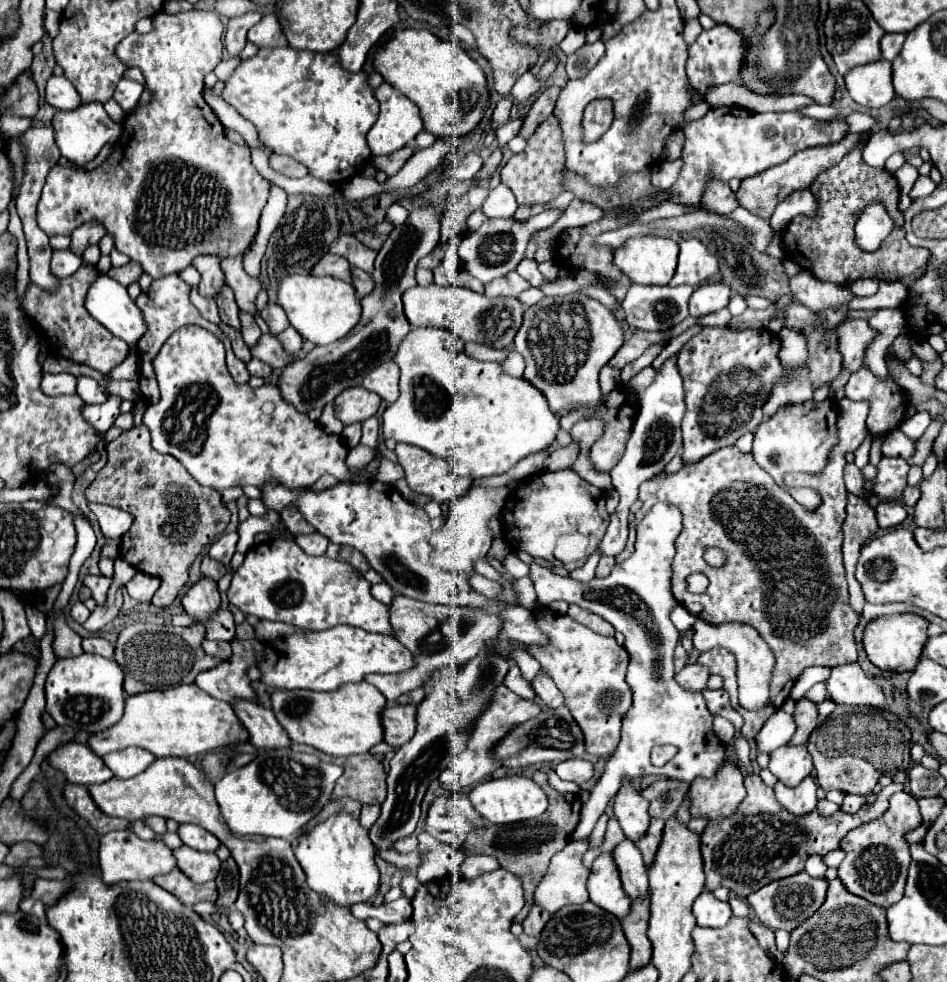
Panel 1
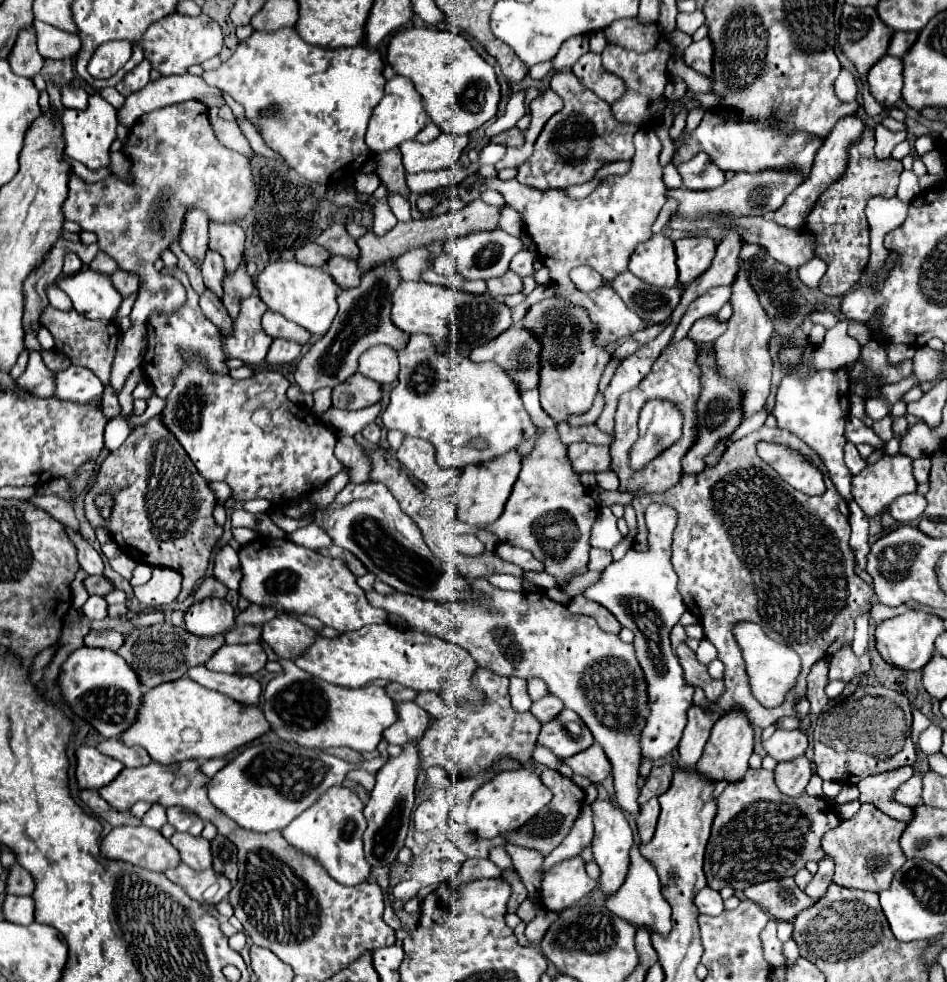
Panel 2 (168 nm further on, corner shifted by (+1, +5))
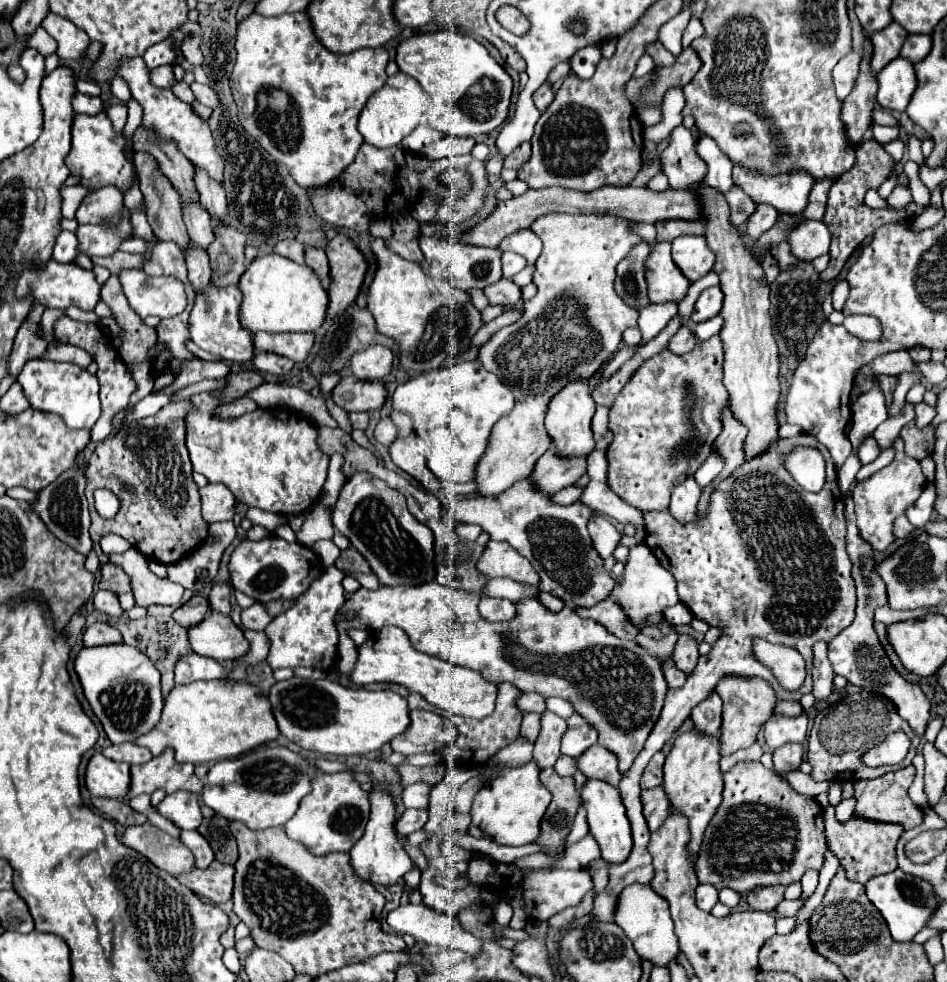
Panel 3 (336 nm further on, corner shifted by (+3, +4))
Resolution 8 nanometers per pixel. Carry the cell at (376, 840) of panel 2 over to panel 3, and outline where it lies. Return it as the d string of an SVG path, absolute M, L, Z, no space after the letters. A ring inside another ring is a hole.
M376 790L370 794L370 822L366 826L364 836L352 846L352 856L350 856L350 866L354 868L354 874L362 878L364 882L370 884L380 884L380 886L392 886L398 880L402 880L404 874L412 872L416 864L412 858L406 854L404 846L400 844L400 838L394 832L394 800L386 790Z

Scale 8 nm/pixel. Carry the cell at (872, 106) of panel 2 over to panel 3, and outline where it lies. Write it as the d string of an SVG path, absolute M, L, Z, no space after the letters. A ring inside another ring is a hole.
M890 24L888 28L880 32L872 32L870 40L874 44L874 56L872 56L872 70L880 72L888 62L900 56L900 48L906 40L908 32L900 24Z

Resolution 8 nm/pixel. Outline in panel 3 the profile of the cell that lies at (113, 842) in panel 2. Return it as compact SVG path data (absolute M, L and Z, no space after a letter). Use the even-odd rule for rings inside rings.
M152 824L126 828L122 842L144 854L154 866L174 876L194 870L194 854L186 844Z

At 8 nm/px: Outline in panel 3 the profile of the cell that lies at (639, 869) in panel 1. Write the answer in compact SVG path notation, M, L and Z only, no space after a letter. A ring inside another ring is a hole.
M632 884L632 886L624 888L620 894L620 900L618 900L614 922L632 940L632 944L642 960L648 960L656 966L668 966L670 962L674 962L678 958L678 954L680 954L678 938L674 934L674 922L670 918L668 902L660 894L656 894L650 886Z

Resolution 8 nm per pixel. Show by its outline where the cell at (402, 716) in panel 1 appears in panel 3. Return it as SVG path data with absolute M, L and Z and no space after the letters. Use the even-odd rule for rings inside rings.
M412 710L410 726L406 734L394 738L392 750L402 754L422 754L422 752L438 752L442 746L450 746L458 736L458 730L450 718L442 718L434 712Z

